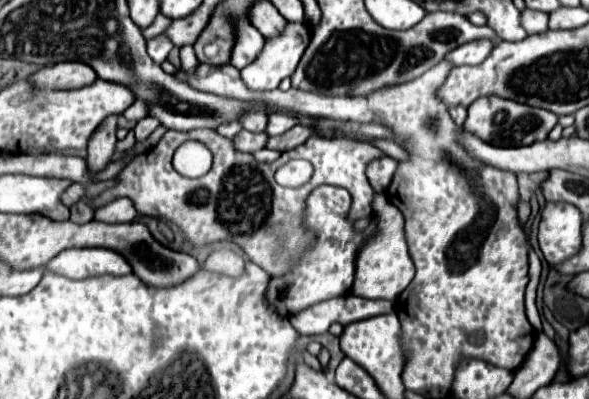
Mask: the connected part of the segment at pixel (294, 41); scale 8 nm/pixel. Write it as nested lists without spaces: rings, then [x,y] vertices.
[[[287,22],[283,34],[279,34],[275,38],[265,38],[265,46],[263,46],[259,58],[255,58],[255,62],[247,64],[241,70],[243,82],[251,90],[275,90],[283,78],[287,78],[295,72],[305,48],[309,46],[309,38],[311,38],[311,26],[307,26],[305,22]]]

